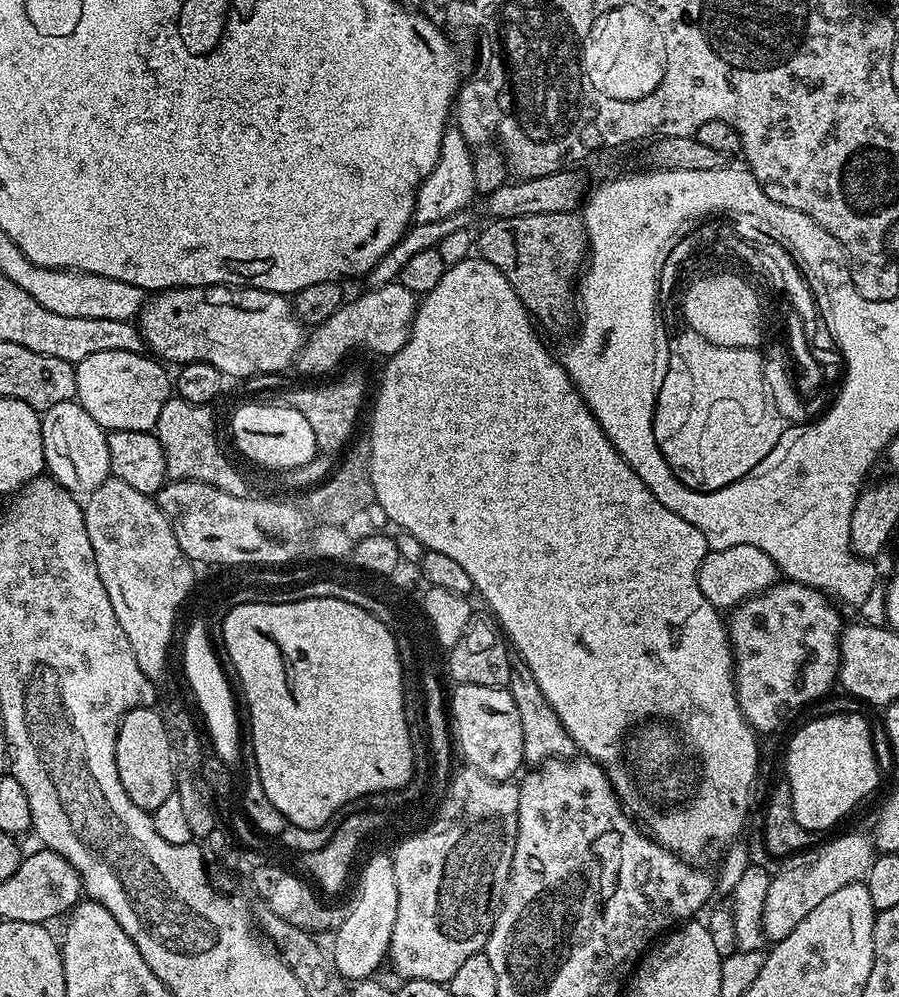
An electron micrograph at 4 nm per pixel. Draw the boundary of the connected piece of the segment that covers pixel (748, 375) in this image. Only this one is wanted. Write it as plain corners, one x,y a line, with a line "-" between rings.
762,344
758,346
718,346
712,348
694,348
694,358
698,366
698,378
710,380
708,388
686,386
686,382
674,382
674,376
668,376
666,386
660,396
660,406
654,410
656,438
660,452
668,454
676,464
680,476
694,484
702,486
702,494
722,492
741,484
743,480
753,480
762,466
758,458
770,456
768,448
776,440
772,428
758,428
762,420
762,392
760,392
760,368
762,368

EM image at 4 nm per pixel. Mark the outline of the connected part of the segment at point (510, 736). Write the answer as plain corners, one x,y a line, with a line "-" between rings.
456,684
450,692
450,724
458,742
458,752
468,759
468,764
487,780
513,779
516,771
524,764
522,750
522,718
518,716
518,706
507,688
490,686
470,686

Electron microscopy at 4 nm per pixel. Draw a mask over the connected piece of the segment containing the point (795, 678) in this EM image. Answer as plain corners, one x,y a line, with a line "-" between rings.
785,579
727,613
738,706
757,733
774,731
791,712
834,688
840,670
839,610
823,592

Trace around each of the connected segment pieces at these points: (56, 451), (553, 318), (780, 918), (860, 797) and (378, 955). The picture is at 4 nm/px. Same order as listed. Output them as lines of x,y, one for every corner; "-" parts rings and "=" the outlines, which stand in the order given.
76,400
58,402
58,406
50,406
40,418
42,426
42,450
44,451
44,467
47,475
57,480
63,488
73,494
87,494
98,490
110,478
110,446
108,432
86,414
86,410
=
576,212
492,220
478,236
478,252
483,260
502,270
506,282
514,286
514,294
518,294
522,306
526,306
529,316
541,329
564,332
571,324
573,327
578,281
590,255
586,226
=
848,832
825,844
817,843
783,861
784,869
772,876
762,910
764,935
769,941
786,938
786,934
790,934
790,930
794,930
794,926
798,926
798,922
802,922
802,918
806,918
806,914
810,914
810,910
814,910
814,906
820,905
828,895
867,877
874,859
874,844
865,833
864,836
860,832
=
844,712
841,716
820,716
804,724
792,736
788,744
788,776
790,798
794,806
794,818
813,834
832,828
843,816
848,816
872,791
880,780
880,768
876,765
876,748
872,745
872,732
868,720
856,712
=
391,855
369,858
368,865
360,872
360,893
355,893
354,899
355,909
350,910
350,918
334,932
336,941
333,942
332,948
330,946
330,957
336,964
336,971
346,979
367,980
375,977
380,963
388,960
390,938
394,934
394,918
398,918
398,878
394,878

